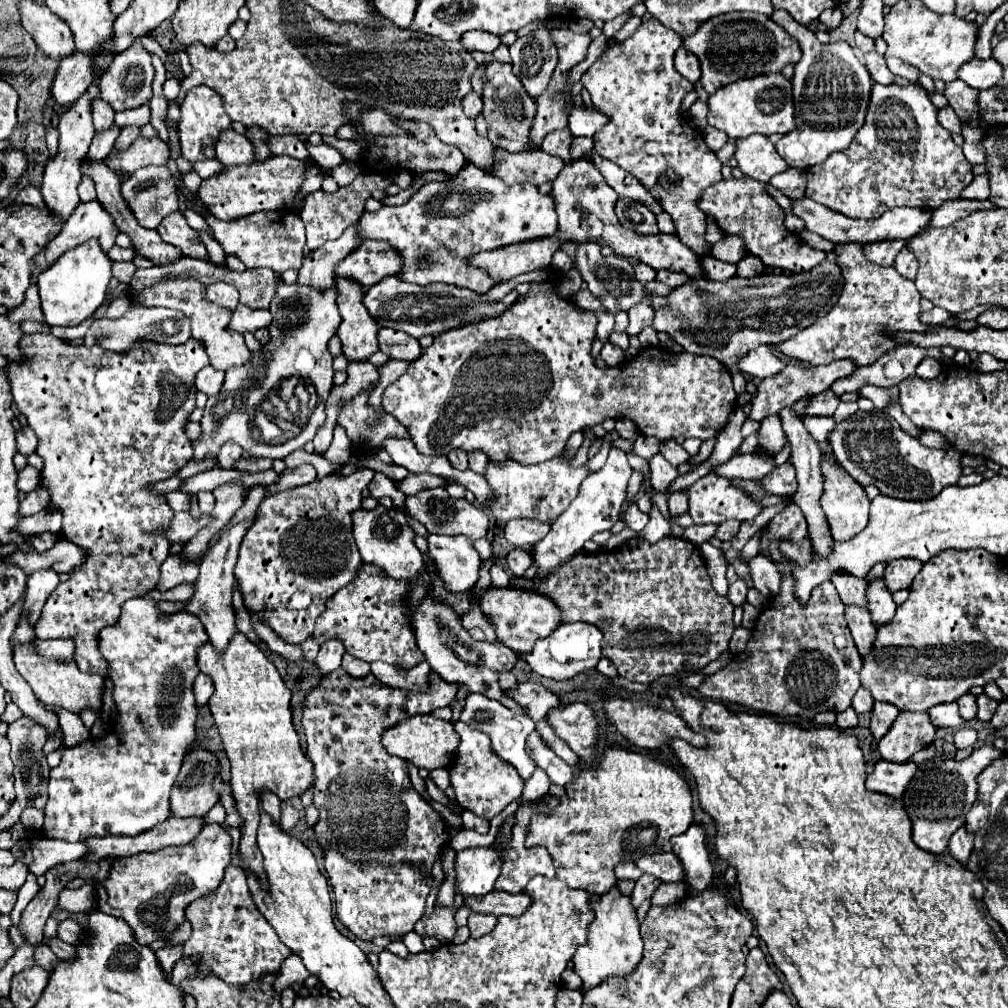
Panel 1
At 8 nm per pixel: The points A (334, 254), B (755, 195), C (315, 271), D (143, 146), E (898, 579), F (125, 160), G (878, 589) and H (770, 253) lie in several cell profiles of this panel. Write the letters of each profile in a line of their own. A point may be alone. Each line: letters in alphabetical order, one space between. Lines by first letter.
A C
B H
D F
E
G

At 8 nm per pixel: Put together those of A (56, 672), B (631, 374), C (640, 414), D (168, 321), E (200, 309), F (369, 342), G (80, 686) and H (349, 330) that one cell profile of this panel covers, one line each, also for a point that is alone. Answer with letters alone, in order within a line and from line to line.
A G
B C
D
E
F H

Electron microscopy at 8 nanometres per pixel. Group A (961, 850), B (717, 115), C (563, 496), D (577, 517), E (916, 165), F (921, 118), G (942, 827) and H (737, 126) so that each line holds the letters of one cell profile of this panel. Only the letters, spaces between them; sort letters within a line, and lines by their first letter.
A
B H
C
D
E F
G

